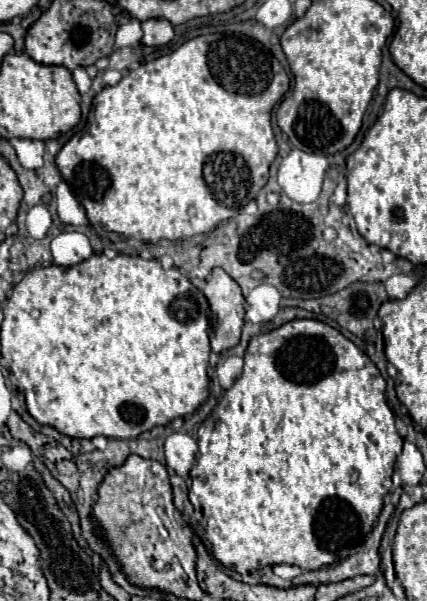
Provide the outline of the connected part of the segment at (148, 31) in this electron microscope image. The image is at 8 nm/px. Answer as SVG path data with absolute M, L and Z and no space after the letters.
M154 18L154 20L144 20L142 22L142 44L144 46L164 46L174 38L174 28L168 20L164 18Z

